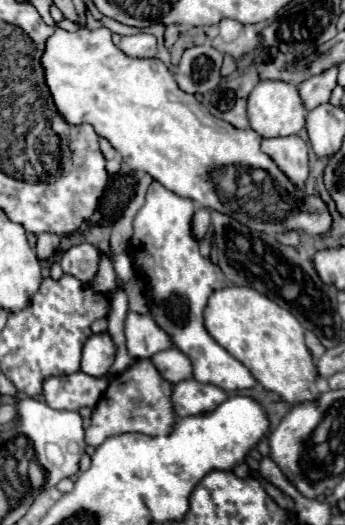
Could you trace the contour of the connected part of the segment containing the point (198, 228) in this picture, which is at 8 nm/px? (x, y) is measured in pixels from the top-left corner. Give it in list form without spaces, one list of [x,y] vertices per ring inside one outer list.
[[[198,208],[192,216],[192,236],[196,240],[202,240],[208,230],[210,230],[210,210]]]

